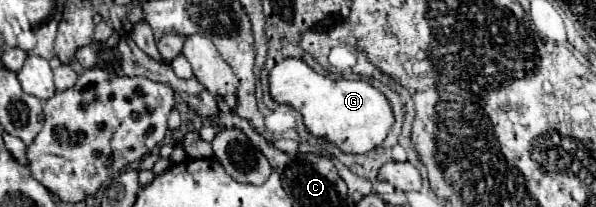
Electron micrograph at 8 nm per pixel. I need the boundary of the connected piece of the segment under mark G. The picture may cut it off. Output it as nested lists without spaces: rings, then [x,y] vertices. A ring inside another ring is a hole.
[[[284,59],[274,65],[274,69],[270,71],[270,95],[276,103],[284,103],[300,111],[308,133],[312,133],[314,137],[328,139],[332,145],[336,145],[344,153],[368,153],[370,149],[378,147],[386,139],[388,129],[392,127],[392,121],[394,121],[388,99],[370,83],[354,81],[354,79],[330,79],[330,77],[318,75],[302,59]]]

